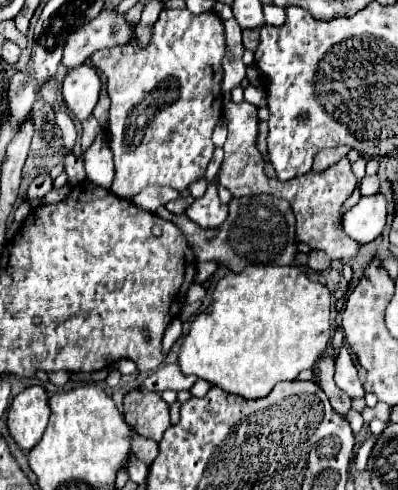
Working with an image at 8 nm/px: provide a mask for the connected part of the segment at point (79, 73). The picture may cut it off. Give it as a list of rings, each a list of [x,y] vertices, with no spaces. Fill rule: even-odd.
[[[82,64],[82,68],[68,72],[62,88],[68,114],[78,122],[88,120],[98,102],[100,86],[102,86],[100,74],[90,64]]]

